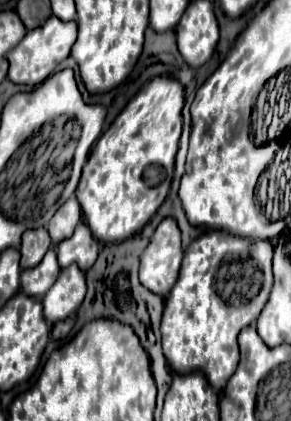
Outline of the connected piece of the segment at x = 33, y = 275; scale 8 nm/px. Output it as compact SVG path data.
M50 249L42 263L38 263L38 267L32 267L30 271L22 271L20 275L20 285L22 291L30 297L42 299L46 295L46 291L54 285L54 281L60 275L60 265L56 261L56 251Z

